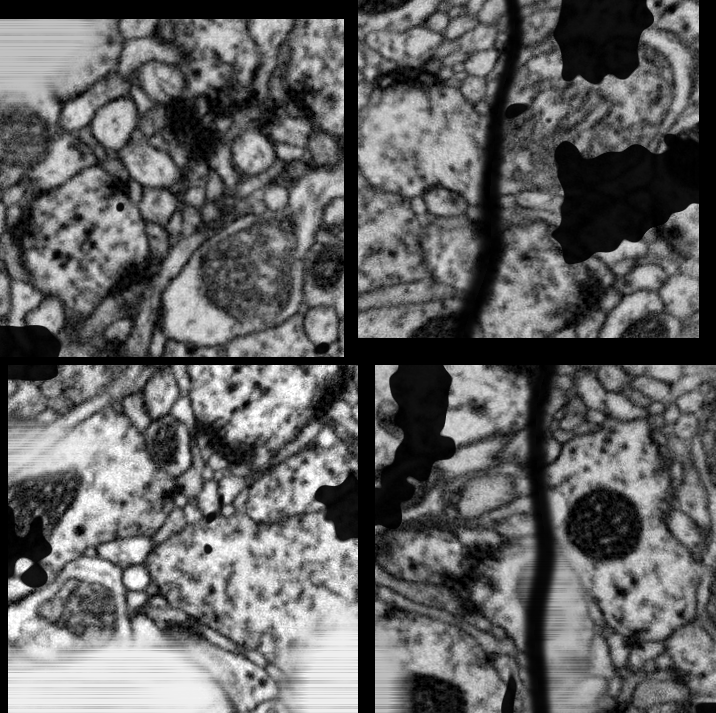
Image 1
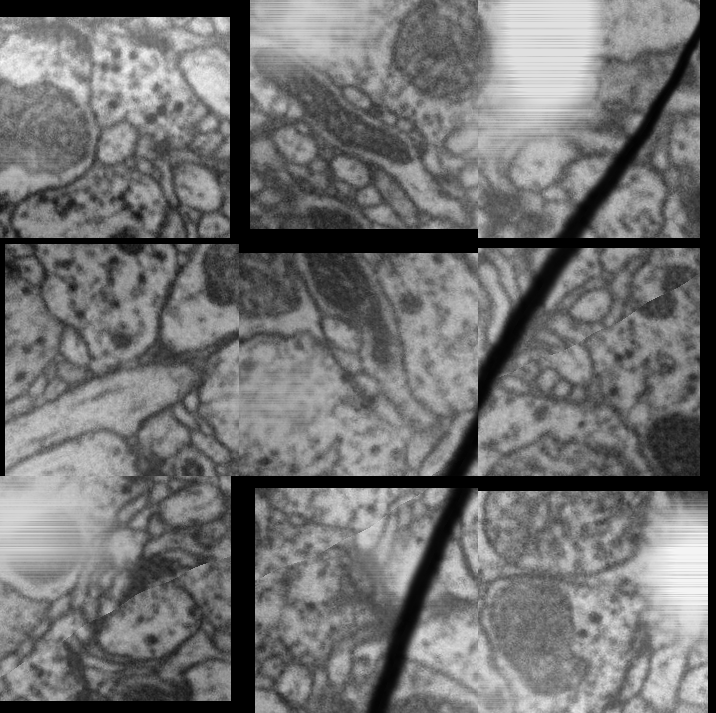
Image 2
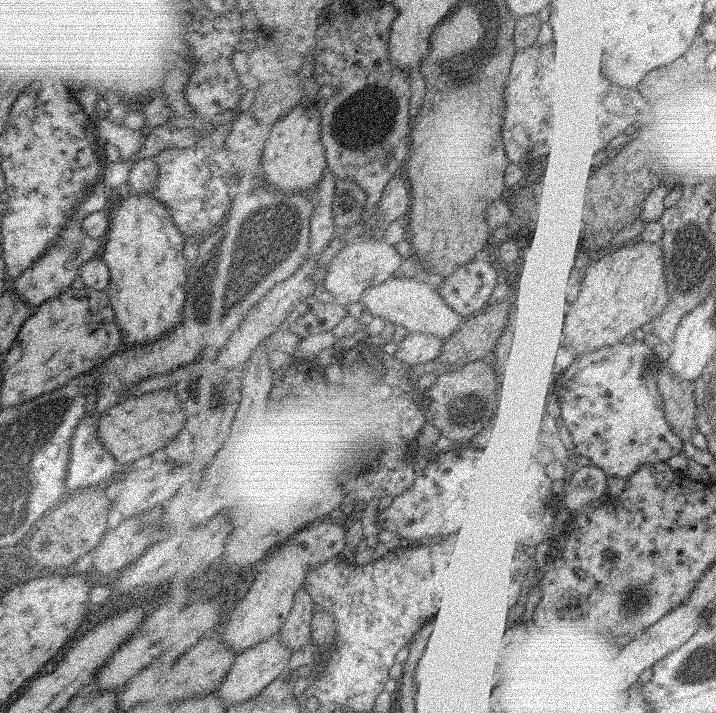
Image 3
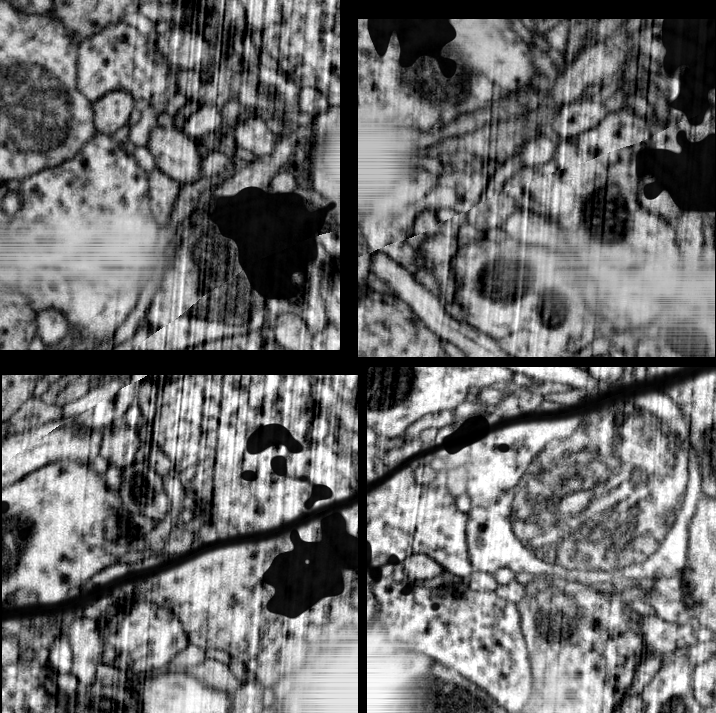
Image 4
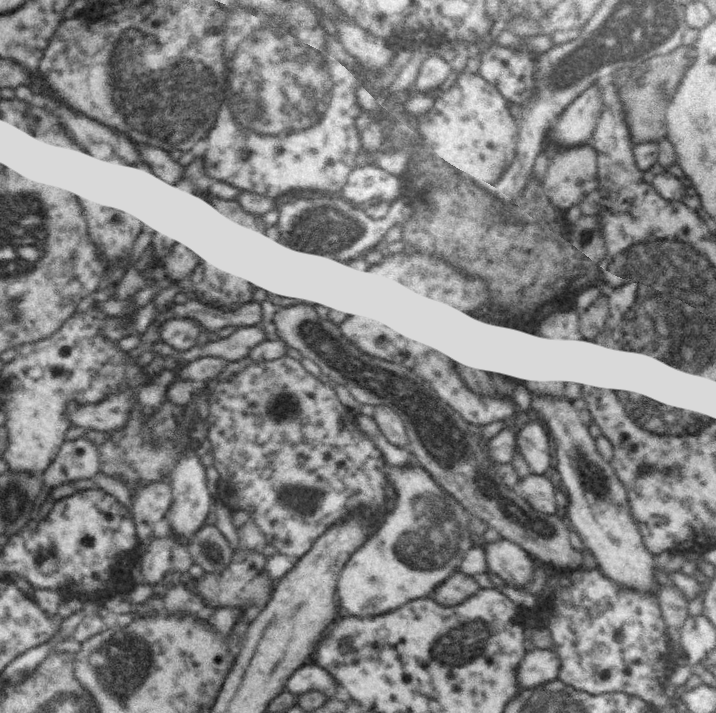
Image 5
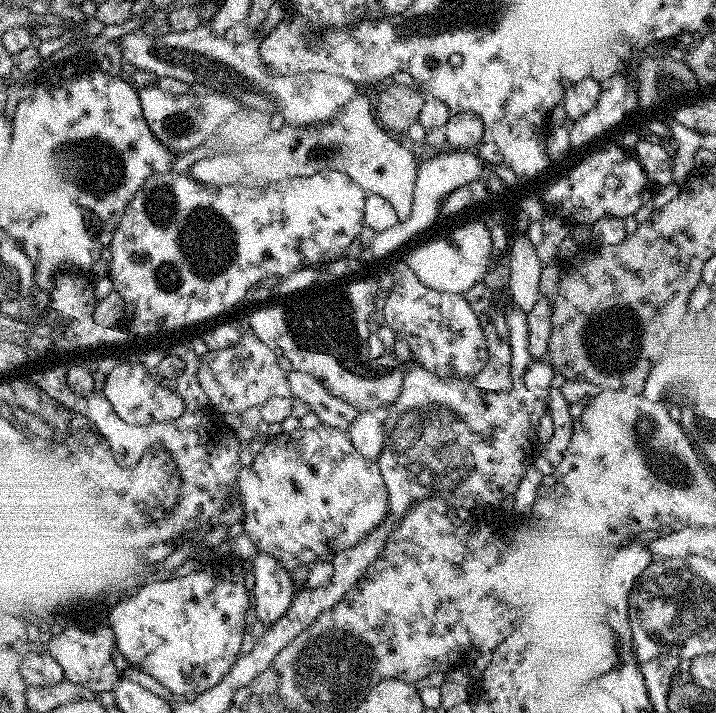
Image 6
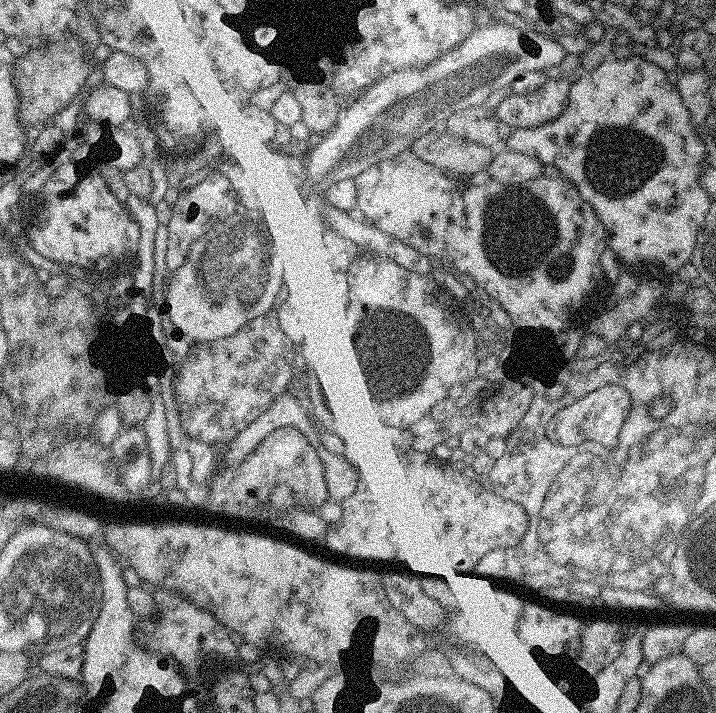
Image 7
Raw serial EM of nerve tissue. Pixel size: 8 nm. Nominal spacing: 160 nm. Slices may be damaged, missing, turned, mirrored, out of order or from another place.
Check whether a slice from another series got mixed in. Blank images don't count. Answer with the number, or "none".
3

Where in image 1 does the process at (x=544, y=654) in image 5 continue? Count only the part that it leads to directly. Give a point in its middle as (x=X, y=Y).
(x=115, y=119)

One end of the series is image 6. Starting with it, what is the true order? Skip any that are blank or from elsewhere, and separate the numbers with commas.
6, 7, 1, 4, 2, 5

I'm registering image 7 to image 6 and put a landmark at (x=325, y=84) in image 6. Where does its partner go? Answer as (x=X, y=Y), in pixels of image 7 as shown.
(x=387, y=74)

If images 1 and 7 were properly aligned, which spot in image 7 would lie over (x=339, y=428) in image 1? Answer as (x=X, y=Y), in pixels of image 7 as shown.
(x=308, y=441)

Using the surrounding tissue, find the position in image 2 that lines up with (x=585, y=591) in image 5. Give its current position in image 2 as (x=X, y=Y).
(x=194, y=122)

